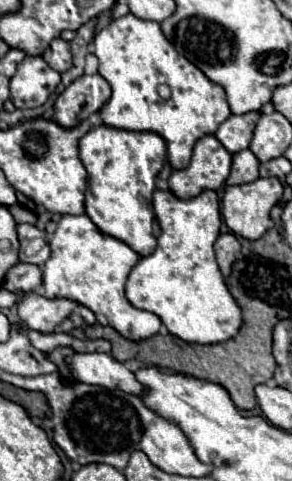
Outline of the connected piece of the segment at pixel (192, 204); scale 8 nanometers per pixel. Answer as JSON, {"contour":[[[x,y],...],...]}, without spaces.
{"contour":[[[156,189],[154,191],[154,213],[160,223],[162,235],[158,237],[158,247],[150,255],[140,257],[140,261],[130,271],[128,281],[126,281],[128,301],[138,309],[156,313],[172,335],[188,343],[222,343],[222,341],[232,339],[242,325],[242,313],[224,283],[224,277],[220,273],[220,267],[216,263],[214,249],[212,249],[220,233],[220,225],[222,225],[220,203],[218,203],[216,191],[206,189],[192,199],[178,199],[172,191]]]}

